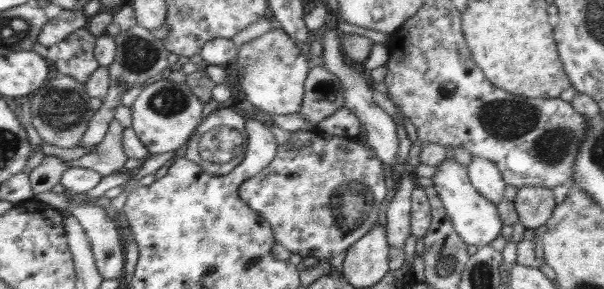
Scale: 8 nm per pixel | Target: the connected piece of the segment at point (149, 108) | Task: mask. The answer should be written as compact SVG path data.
M168 79L148 83L130 107L133 117L131 127L149 154L175 152L187 141L193 140L195 128L202 122L203 105L186 83Z

